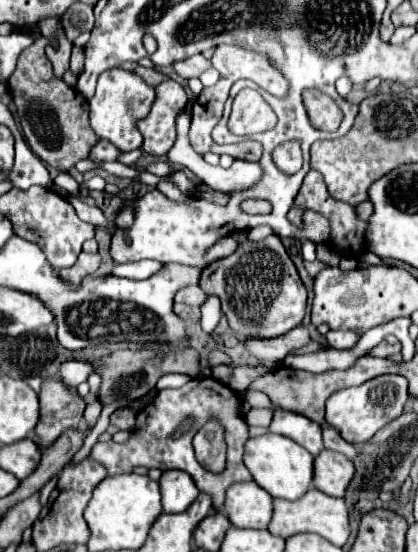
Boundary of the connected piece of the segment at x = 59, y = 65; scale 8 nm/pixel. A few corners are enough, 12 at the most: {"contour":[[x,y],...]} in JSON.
{"contour":[[59,32],[59,48],[47,46],[55,76],[69,68],[73,44]]}

